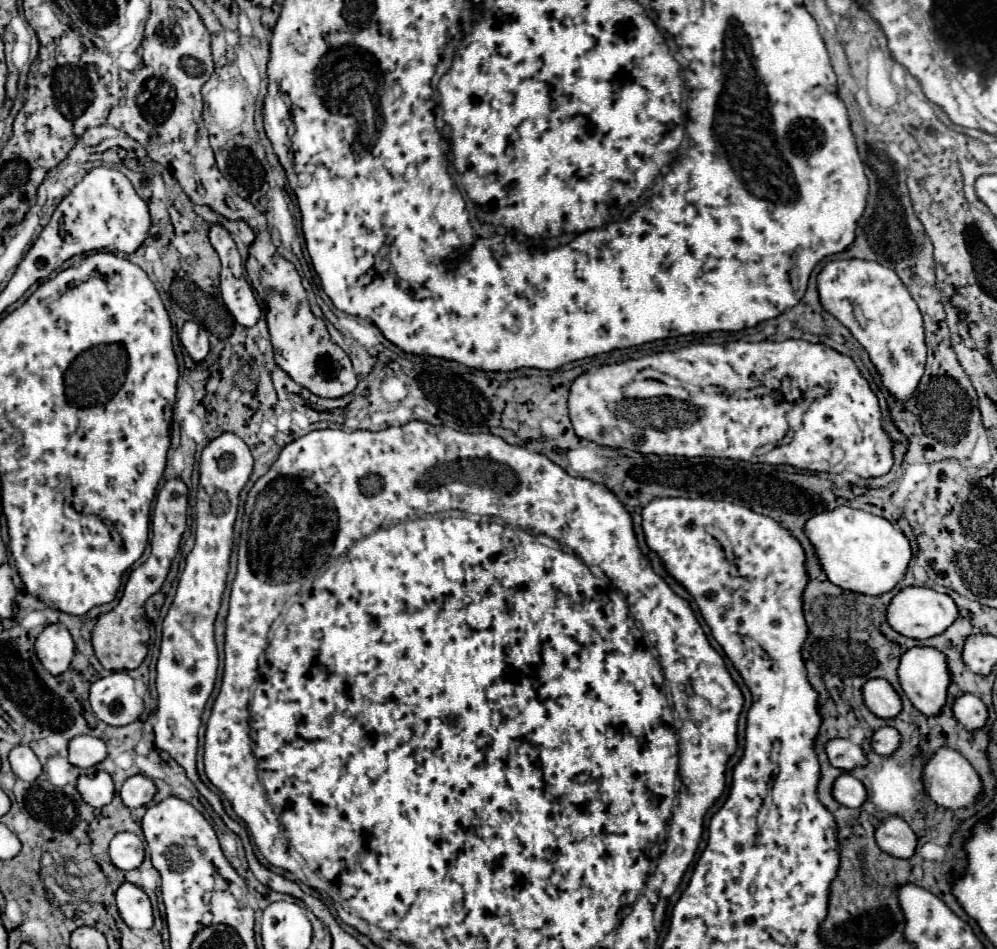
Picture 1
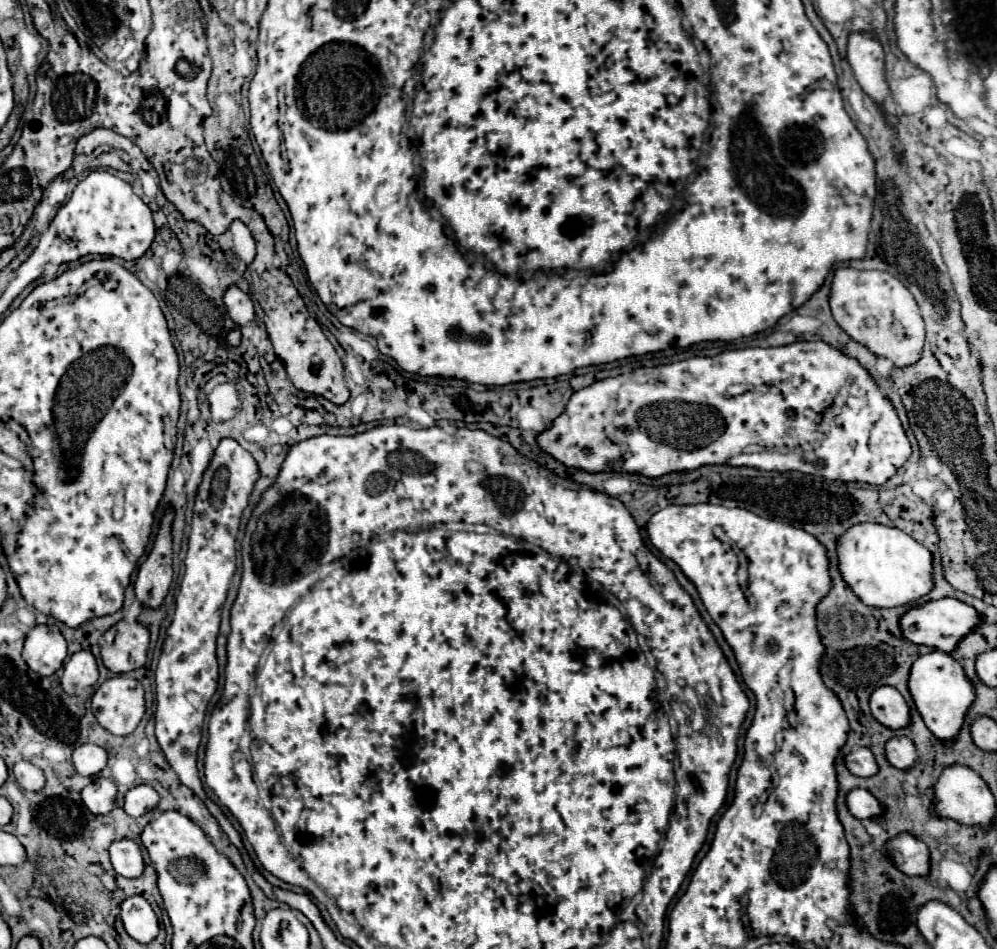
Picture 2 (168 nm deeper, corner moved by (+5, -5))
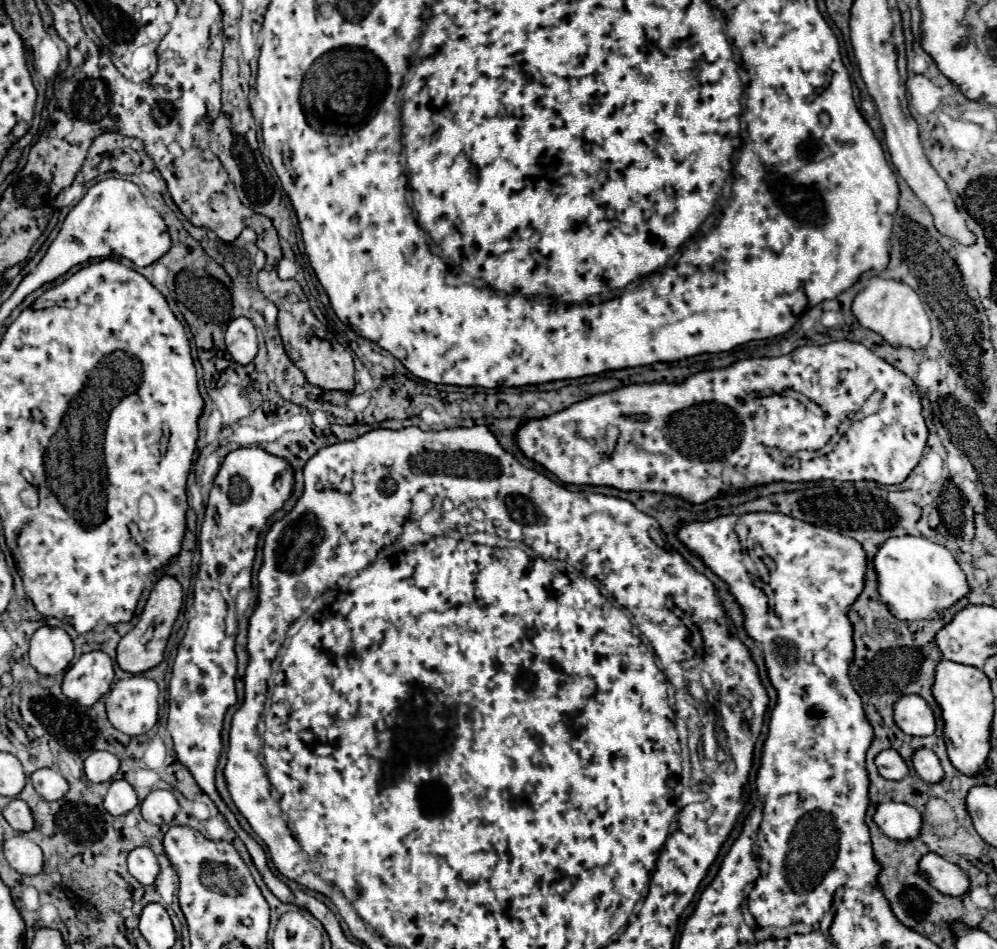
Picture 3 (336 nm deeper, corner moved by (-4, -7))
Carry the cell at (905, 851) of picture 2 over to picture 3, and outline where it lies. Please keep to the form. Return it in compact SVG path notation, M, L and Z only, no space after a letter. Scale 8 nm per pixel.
M936 853L922 855L918 861L918 871L924 873L932 887L946 895L964 895L970 887L966 873Z

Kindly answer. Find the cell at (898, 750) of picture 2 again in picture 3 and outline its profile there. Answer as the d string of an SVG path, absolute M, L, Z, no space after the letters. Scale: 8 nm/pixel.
M916 749L914 755L912 755L912 765L918 773L920 779L924 779L926 783L938 783L940 781L940 775L944 775L942 767L940 767L940 761L936 759L936 755L928 749Z

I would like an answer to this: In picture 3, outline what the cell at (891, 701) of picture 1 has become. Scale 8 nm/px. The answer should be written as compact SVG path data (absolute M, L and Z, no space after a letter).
M902 695L894 703L894 721L906 735L932 735L936 729L934 713L918 695Z

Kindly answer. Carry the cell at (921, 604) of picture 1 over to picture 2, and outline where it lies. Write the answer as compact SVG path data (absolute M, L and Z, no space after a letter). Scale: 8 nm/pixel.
M943 597L939 601L931 601L931 603L925 603L921 607L915 607L911 609L903 619L901 619L901 629L903 629L903 637L911 643L923 643L931 649L937 649L937 651L943 651L943 653L951 653L955 651L955 647L959 645L959 641L971 633L979 623L981 623L981 613L959 601L959 599L951 599L951 597Z

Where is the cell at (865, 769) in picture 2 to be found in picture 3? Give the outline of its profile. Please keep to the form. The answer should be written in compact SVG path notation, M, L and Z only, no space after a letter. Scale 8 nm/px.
M886 749L886 751L880 751L876 757L874 757L874 765L878 769L878 773L884 777L884 779L902 779L908 769L906 769L906 763L902 761L902 757L892 751L892 749Z

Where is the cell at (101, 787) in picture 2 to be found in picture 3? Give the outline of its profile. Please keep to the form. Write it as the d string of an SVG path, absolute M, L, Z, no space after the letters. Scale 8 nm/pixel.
M112 781L106 797L104 797L104 809L110 815L124 815L132 811L138 805L136 791L126 781Z

